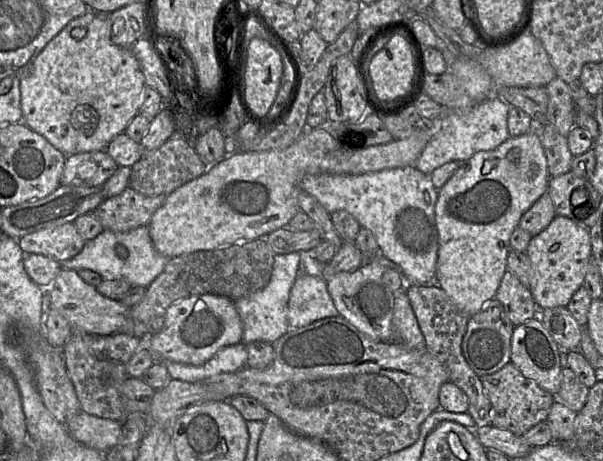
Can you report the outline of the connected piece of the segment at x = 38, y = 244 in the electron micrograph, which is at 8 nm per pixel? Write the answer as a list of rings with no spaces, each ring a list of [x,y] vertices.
[[[73,222],[45,228],[18,240],[24,254],[41,254],[59,262],[65,262],[81,252],[85,240]]]

